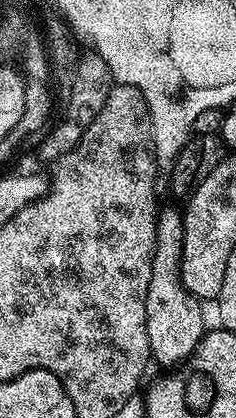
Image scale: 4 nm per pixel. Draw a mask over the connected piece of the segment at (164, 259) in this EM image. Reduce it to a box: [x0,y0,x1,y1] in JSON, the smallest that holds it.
[147,219,208,368]

